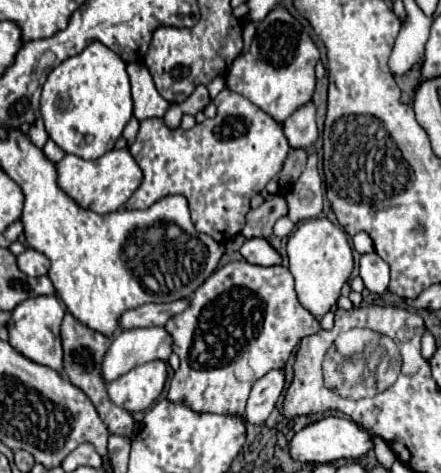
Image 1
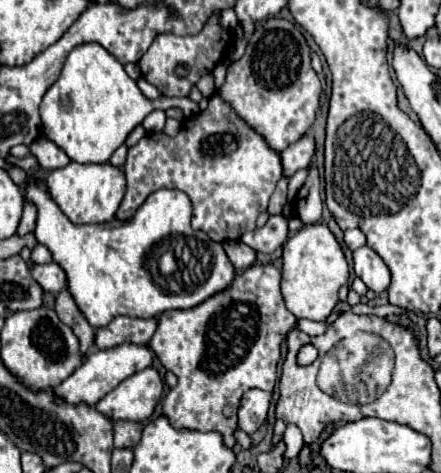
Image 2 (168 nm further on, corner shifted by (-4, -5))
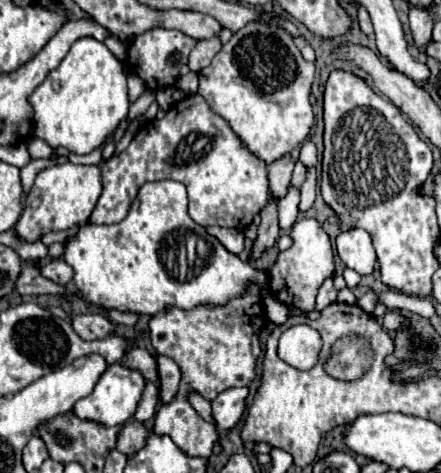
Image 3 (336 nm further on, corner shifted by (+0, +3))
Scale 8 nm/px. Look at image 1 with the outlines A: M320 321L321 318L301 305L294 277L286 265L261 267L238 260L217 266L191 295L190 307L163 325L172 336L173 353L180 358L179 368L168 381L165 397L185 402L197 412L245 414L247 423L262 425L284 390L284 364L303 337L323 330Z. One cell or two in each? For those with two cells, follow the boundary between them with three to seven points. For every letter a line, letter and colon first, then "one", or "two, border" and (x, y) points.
A: two, border (282, 368), (272, 368), (252, 385), (244, 408), (245, 413)

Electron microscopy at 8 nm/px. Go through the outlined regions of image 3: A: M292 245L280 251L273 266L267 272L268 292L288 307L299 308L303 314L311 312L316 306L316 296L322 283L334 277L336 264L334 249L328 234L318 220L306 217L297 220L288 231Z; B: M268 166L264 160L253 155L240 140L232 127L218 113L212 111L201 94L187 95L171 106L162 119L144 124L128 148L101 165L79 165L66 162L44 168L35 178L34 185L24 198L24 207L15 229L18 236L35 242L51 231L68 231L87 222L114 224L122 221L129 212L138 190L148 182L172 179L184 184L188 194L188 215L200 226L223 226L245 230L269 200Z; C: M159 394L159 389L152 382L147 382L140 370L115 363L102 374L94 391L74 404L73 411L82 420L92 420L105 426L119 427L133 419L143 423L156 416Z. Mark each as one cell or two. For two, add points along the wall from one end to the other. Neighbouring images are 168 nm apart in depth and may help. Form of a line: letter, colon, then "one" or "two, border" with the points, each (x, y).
A: one
B: two, border (101, 165), (102, 188), (97, 202), (89, 215), (89, 220)
C: two, border (147, 382), (143, 386), (144, 388), (135, 407), (133, 418)

